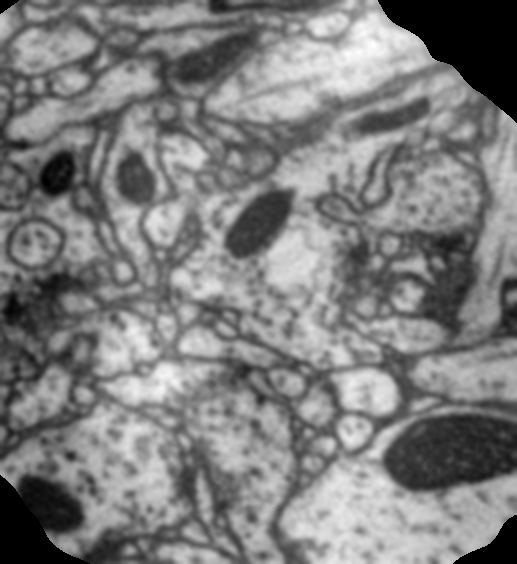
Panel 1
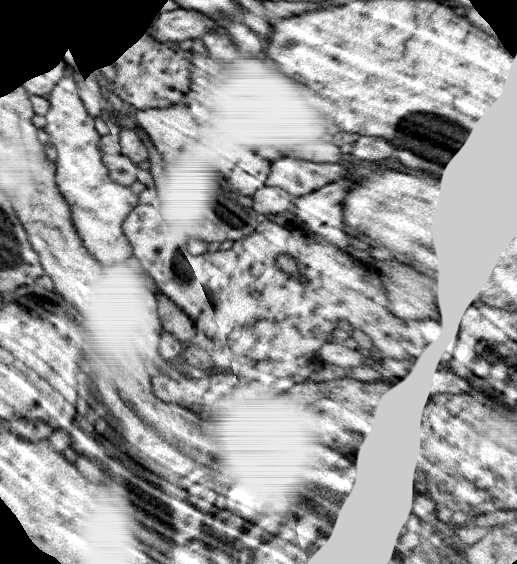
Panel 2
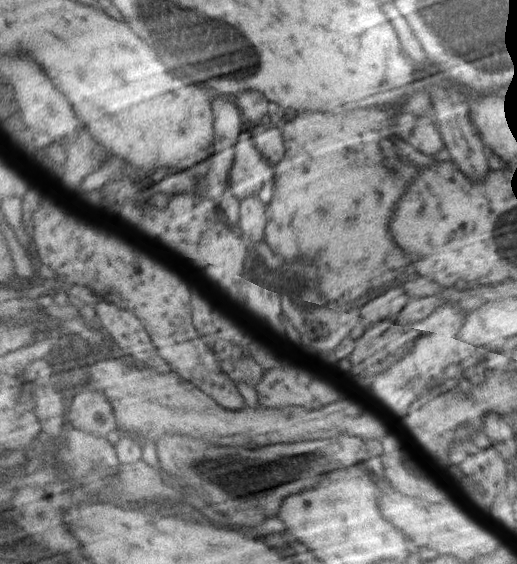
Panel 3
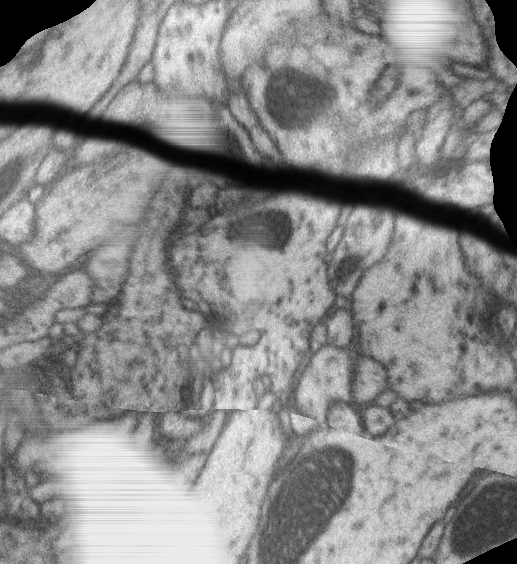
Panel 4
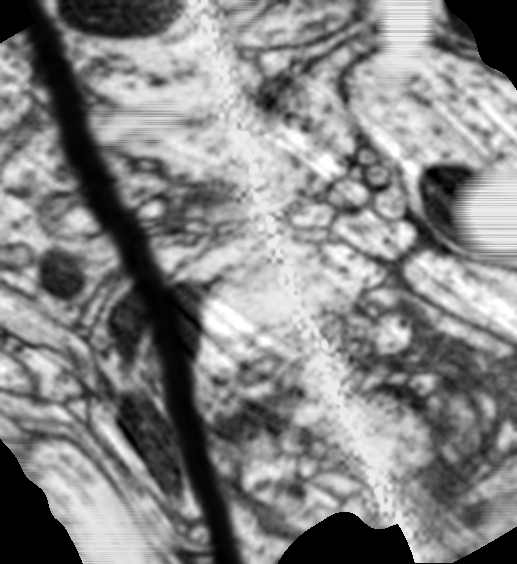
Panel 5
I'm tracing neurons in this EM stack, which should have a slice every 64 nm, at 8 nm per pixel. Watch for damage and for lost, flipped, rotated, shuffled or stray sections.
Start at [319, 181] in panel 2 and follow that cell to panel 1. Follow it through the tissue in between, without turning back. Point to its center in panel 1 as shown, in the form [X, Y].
[372, 392]

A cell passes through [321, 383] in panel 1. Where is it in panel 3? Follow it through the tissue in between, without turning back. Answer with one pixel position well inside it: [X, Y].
[270, 140]

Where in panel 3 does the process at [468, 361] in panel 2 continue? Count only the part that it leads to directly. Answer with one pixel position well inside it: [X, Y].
[82, 158]

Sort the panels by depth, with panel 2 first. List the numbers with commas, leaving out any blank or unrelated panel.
2, 3, 4, 5, 1

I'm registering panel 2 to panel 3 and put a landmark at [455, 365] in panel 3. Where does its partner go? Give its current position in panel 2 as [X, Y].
[51, 128]

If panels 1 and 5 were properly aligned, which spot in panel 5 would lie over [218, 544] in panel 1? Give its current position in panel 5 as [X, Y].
[305, 51]

